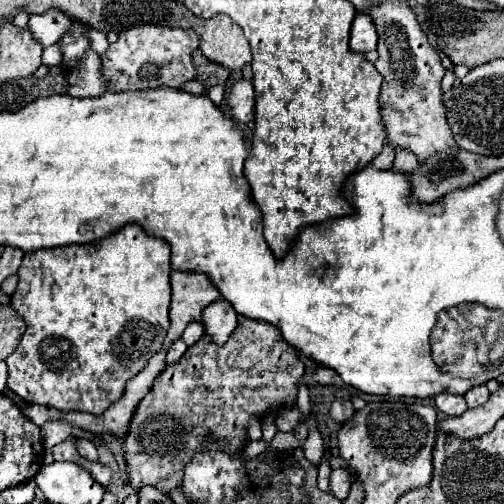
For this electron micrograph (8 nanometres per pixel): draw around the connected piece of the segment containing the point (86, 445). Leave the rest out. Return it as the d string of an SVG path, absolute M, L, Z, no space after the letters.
M80 438L80 440L76 442L76 448L78 448L80 456L84 456L86 460L90 460L90 462L98 462L98 452L96 452L96 446L94 446L92 440Z

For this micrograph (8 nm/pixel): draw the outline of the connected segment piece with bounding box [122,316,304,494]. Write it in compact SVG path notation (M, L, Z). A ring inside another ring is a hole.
M238 316L238 328L222 346L214 344L210 336L202 336L194 346L190 346L184 352L184 356L176 364L166 364L166 368L156 376L148 394L136 406L134 416L128 424L126 438L122 442L128 484L134 490L140 490L142 486L154 486L164 494L168 494L174 488L180 488L186 464L190 464L192 456L200 448L206 448L206 442L210 442L210 438L220 452L226 452L230 456L240 454L240 450L246 448L246 444L250 444L250 418L264 420L270 412L292 408L296 404L298 382L302 378L304 364L300 362L296 348L284 342L276 326Z

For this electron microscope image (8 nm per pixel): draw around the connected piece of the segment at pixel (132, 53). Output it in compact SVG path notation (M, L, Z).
M136 26L120 34L116 44L110 44L102 58L104 76L110 82L112 92L118 90L148 90L158 86L182 88L186 80L194 78L192 52L198 48L198 36L194 30L174 30L164 26Z

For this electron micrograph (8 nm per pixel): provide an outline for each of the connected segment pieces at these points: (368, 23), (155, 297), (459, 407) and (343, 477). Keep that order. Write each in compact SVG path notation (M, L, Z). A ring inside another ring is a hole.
M358 14L354 18L352 30L350 30L350 46L356 52L362 52L362 54L370 52L370 50L376 50L376 46L378 46L378 30L376 30L376 24L374 24L372 16Z
M126 224L110 236L88 244L28 252L20 264L20 282L10 302L12 310L24 320L26 332L18 348L6 358L8 388L28 404L102 416L124 396L126 382L132 380L164 344L168 332L170 270L168 242L146 234L140 224Z
M438 394L434 400L436 408L448 416L460 416L466 410L466 400L458 394Z
M338 468L338 470L332 470L330 474L330 492L338 498L338 500L344 500L350 492L350 478L346 474L346 470Z

